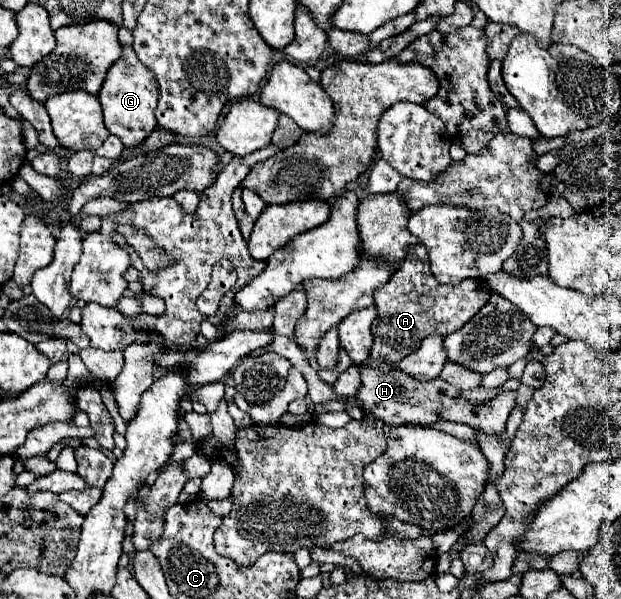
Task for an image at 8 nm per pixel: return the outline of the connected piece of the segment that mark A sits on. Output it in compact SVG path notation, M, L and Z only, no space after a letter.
M423 244L407 246L405 252L405 260L401 260L401 264L393 270L387 284L375 288L373 292L377 318L371 328L371 354L393 362L399 362L401 358L415 352L423 338L431 334L447 336L465 326L491 296L485 280L469 278L461 284L439 284L429 270L427 250L423 248Z

